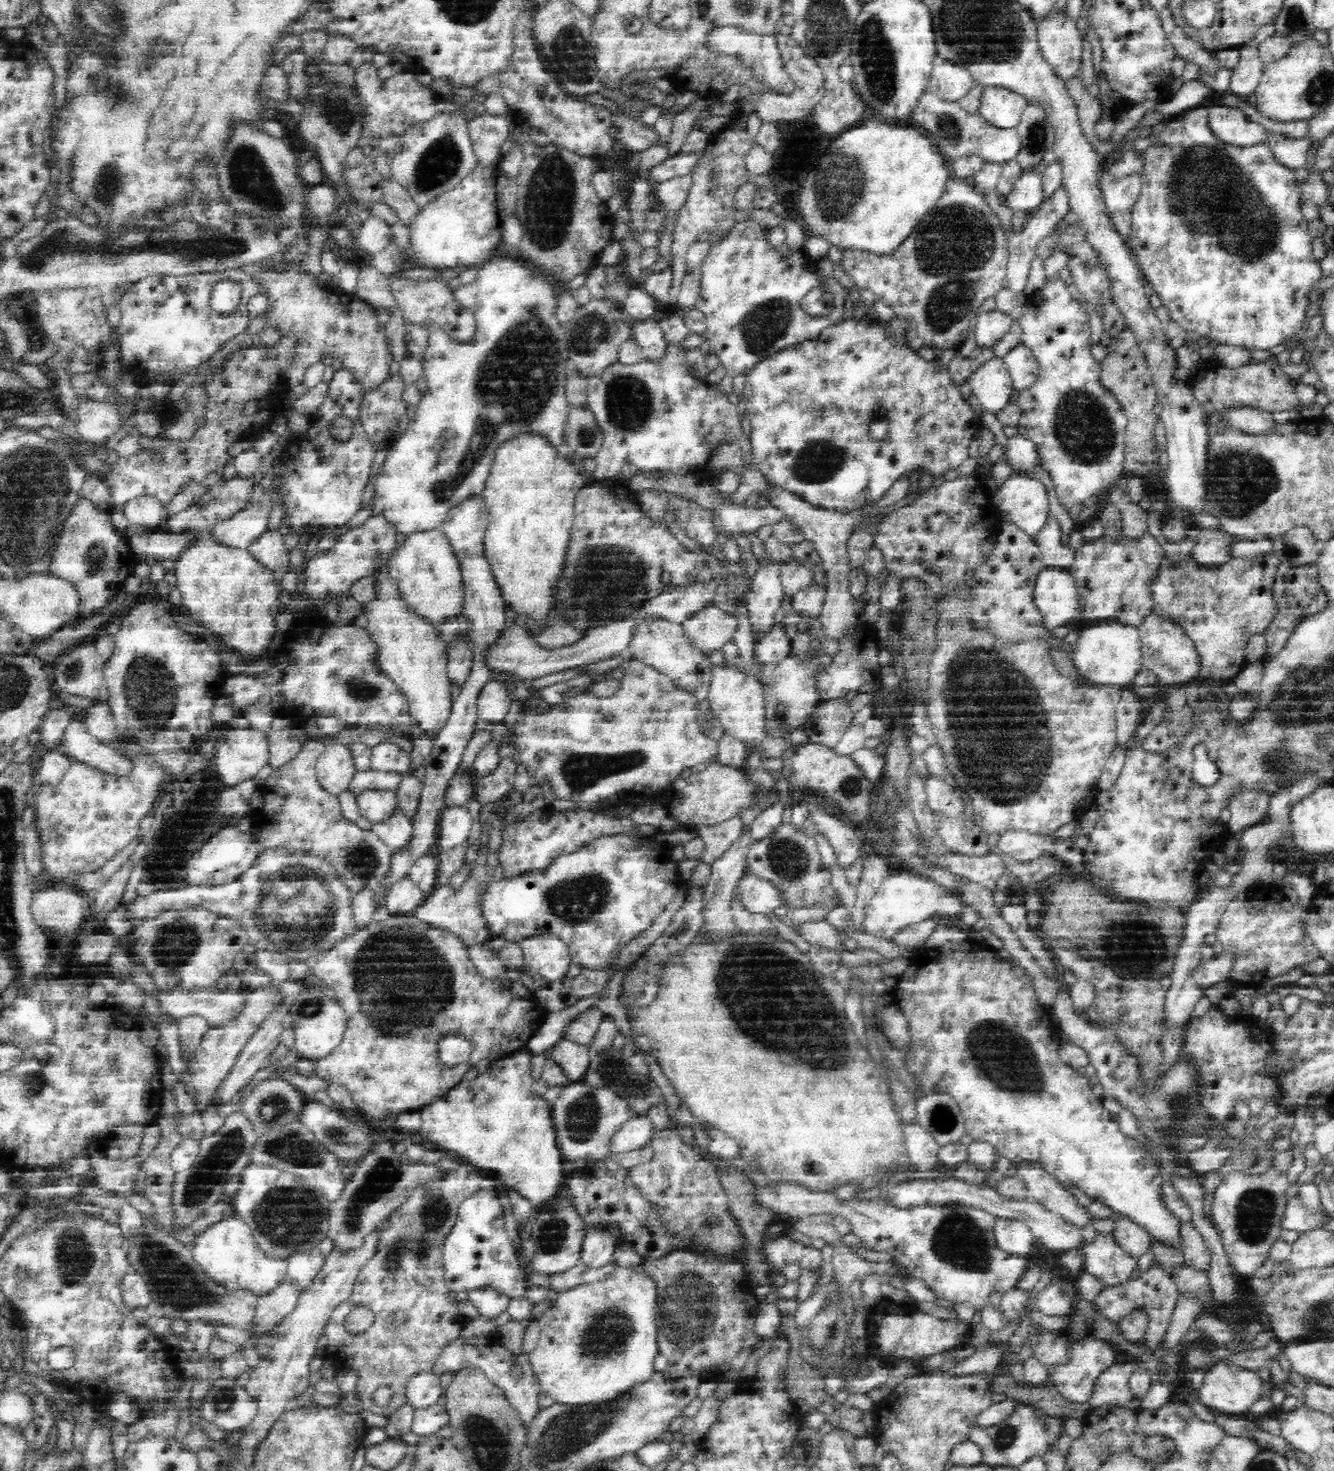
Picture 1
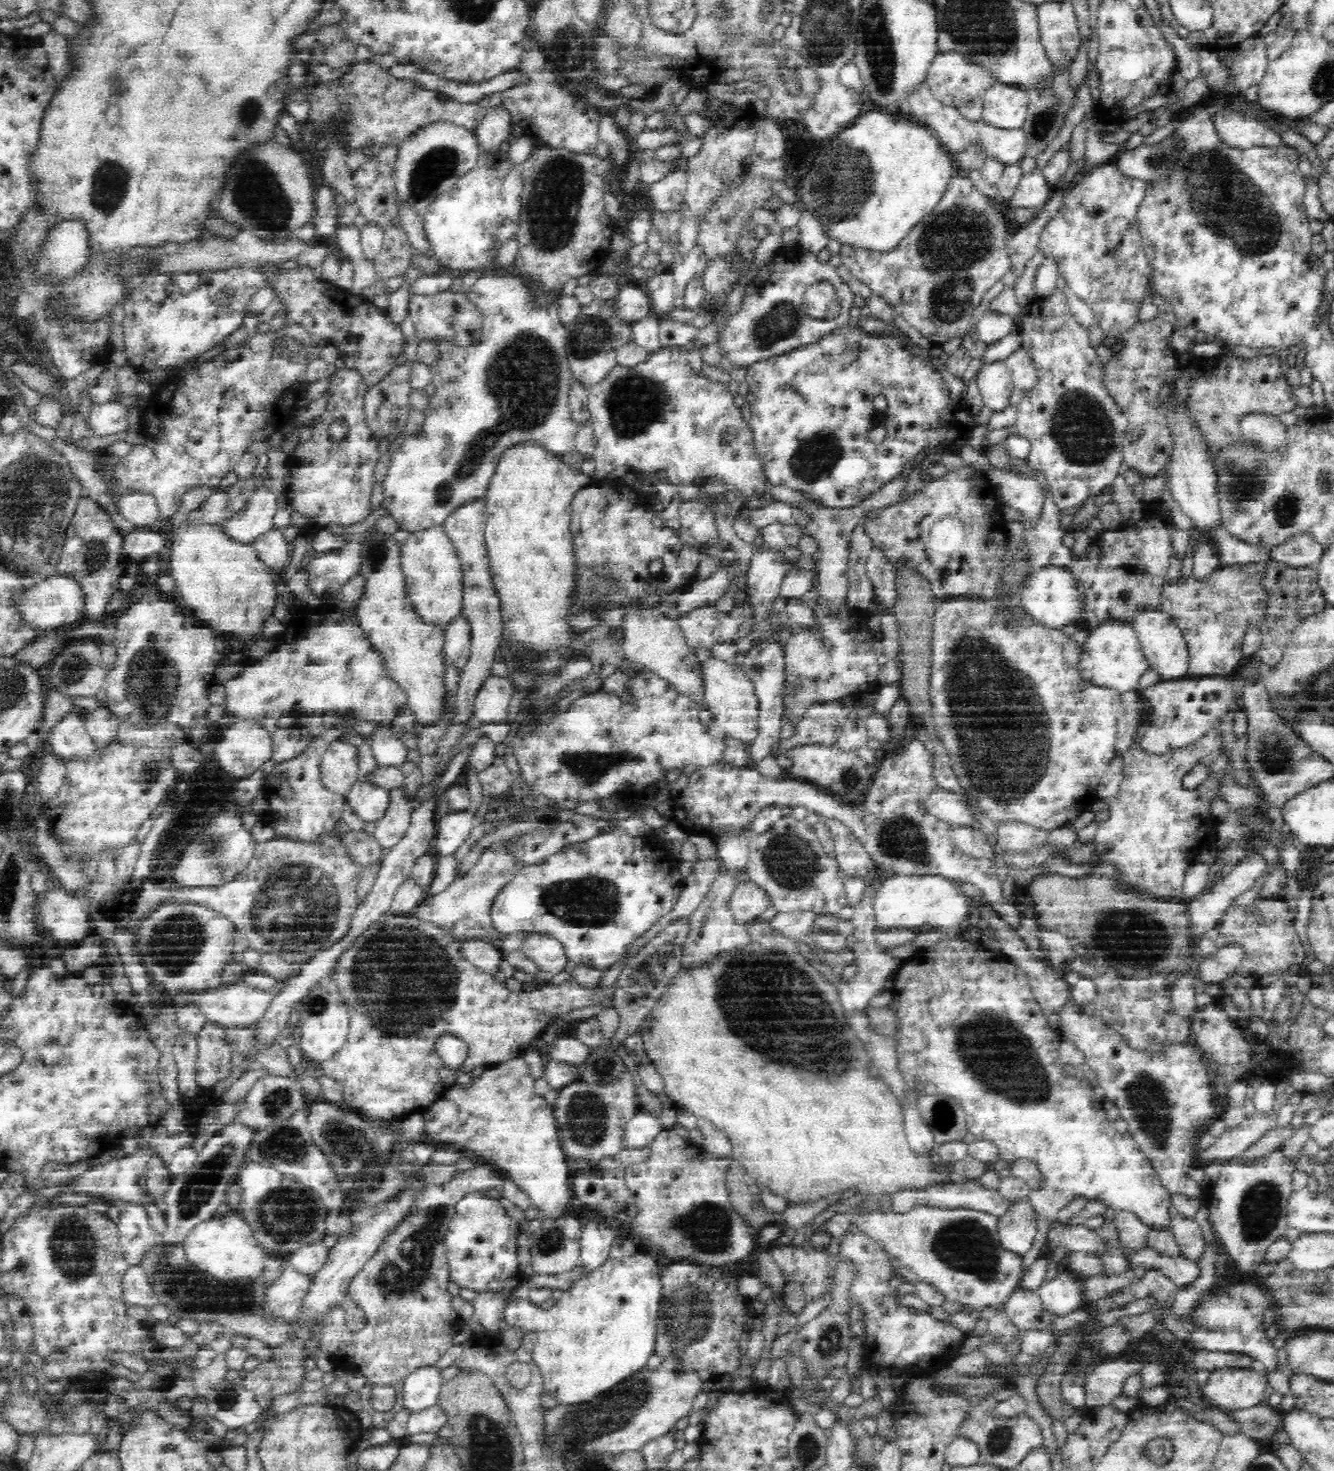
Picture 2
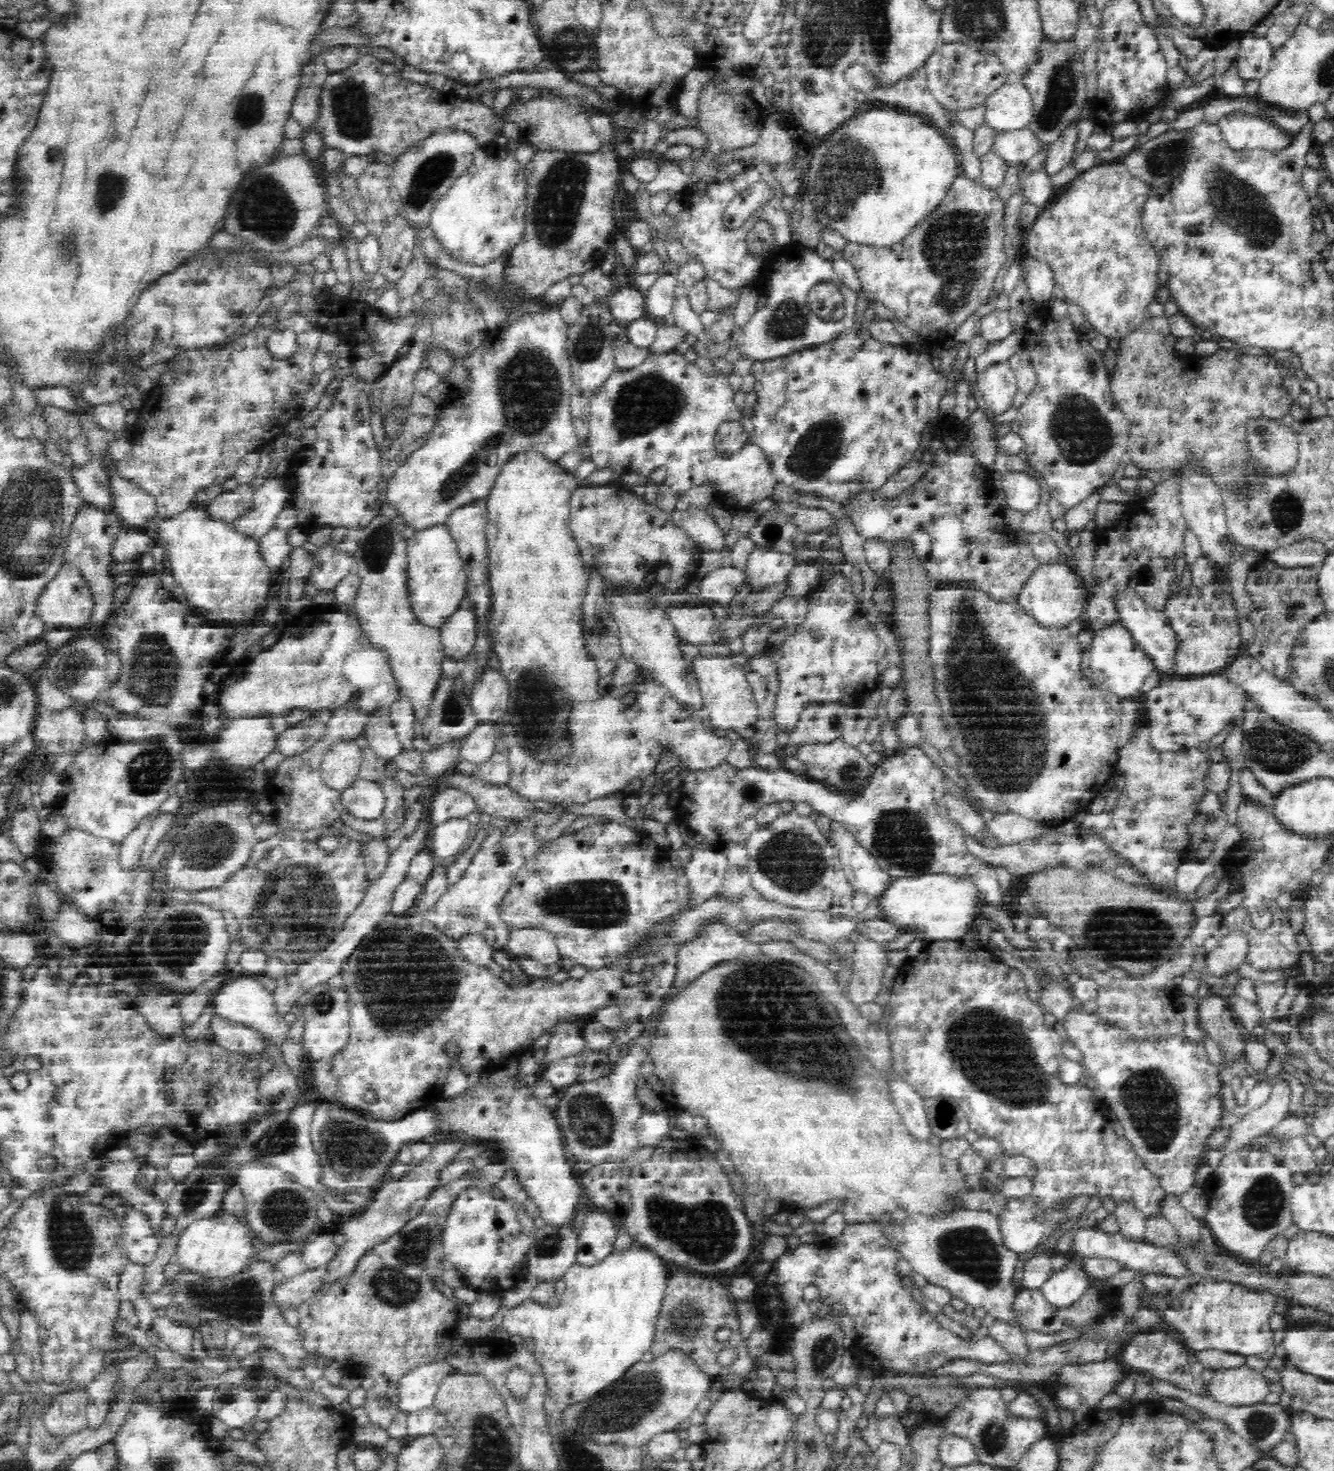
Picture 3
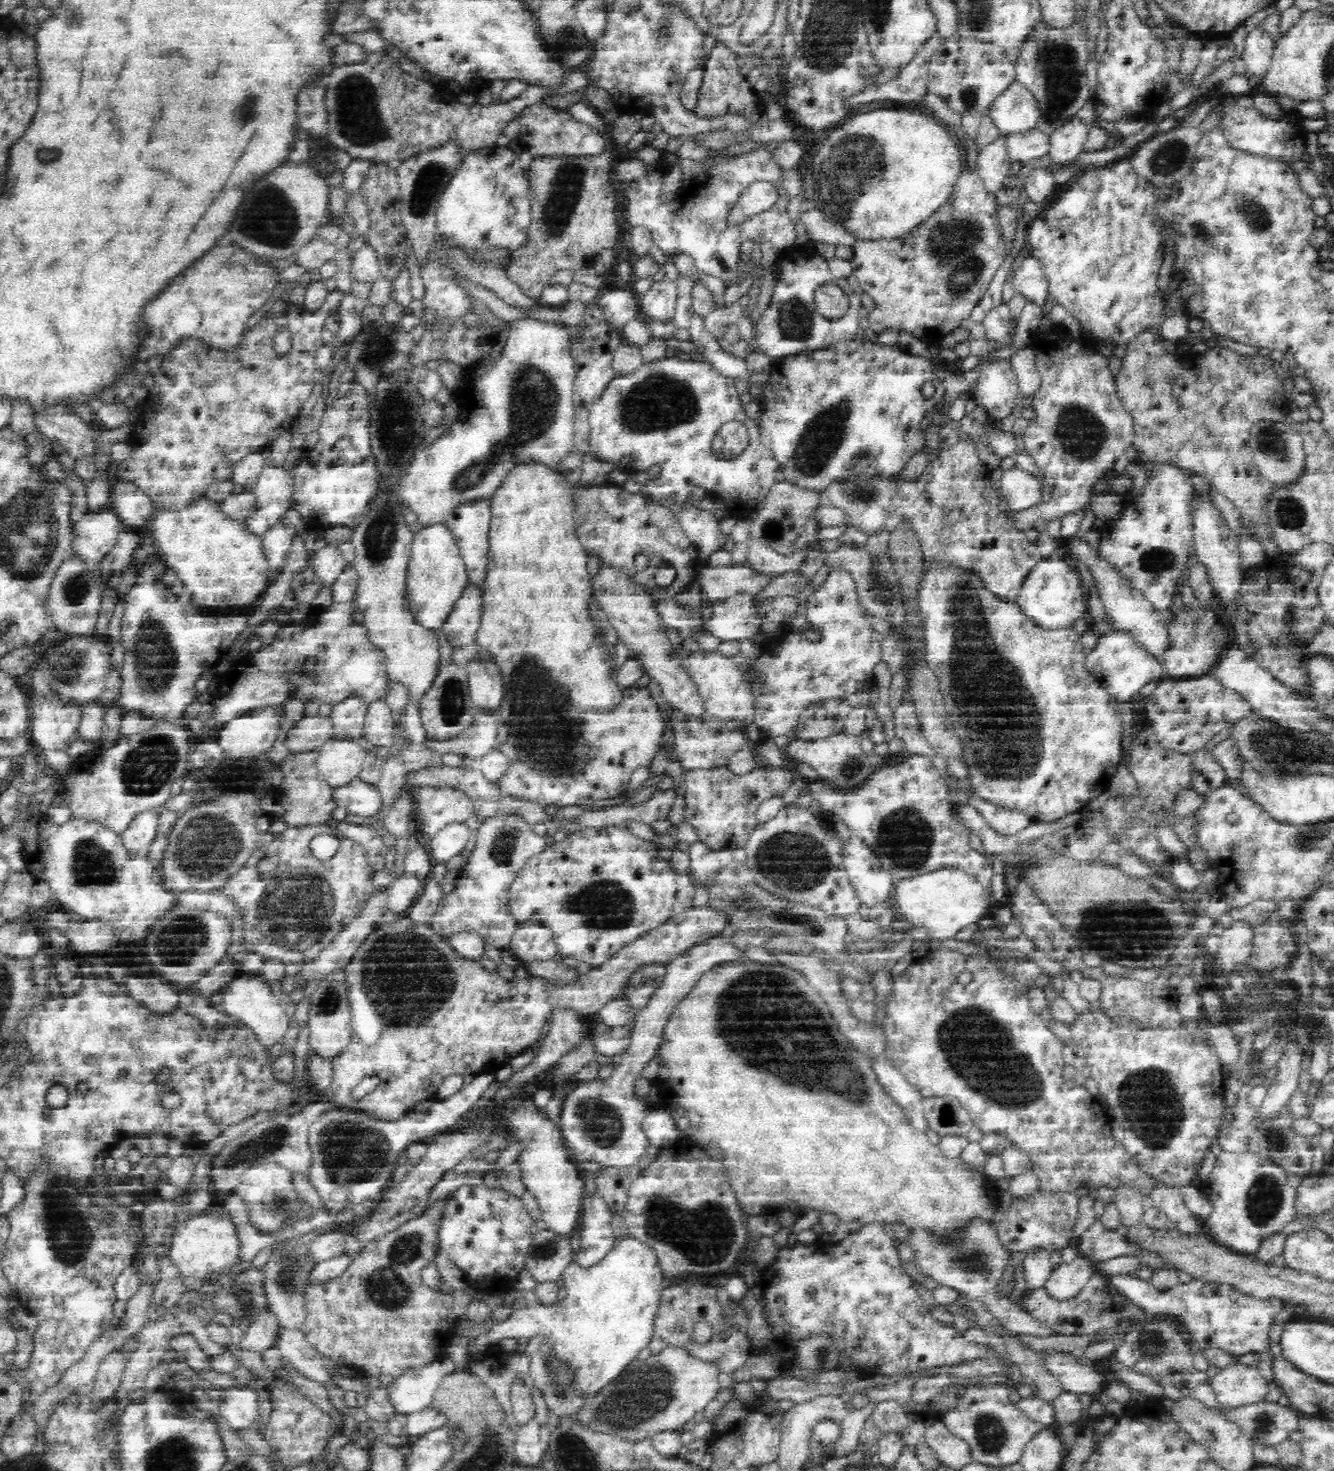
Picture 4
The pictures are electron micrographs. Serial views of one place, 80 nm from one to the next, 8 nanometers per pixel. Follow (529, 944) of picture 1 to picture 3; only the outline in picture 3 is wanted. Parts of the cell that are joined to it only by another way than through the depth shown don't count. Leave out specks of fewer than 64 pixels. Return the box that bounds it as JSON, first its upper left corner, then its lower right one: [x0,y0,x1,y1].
[505,926,560,964]

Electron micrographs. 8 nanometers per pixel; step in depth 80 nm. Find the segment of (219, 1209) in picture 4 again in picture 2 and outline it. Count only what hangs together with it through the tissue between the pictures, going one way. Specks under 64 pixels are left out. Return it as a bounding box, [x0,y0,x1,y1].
[180,1209,285,1281]

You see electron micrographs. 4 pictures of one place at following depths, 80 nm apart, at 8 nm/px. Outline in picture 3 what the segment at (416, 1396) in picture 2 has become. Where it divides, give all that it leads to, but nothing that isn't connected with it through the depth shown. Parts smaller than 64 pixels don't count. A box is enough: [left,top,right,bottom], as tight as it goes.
[395,1359,452,1413]

